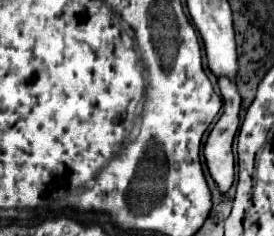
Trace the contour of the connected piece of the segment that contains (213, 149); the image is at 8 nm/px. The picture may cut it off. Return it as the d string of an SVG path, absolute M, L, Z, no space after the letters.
M228 77L218 79L218 87L224 99L222 115L216 121L214 129L210 131L206 145L204 145L204 157L208 171L212 179L218 183L220 191L226 193L230 185L234 183L234 153L232 153L232 141L240 123L240 103L242 97L238 93L236 81Z

